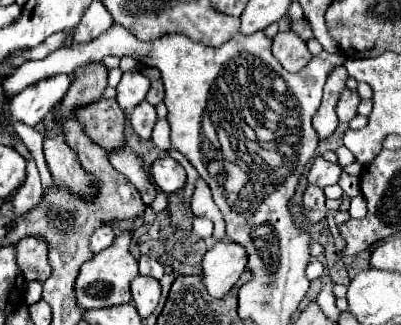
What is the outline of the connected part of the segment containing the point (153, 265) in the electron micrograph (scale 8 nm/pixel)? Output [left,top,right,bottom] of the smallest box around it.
[137,255,163,279]

